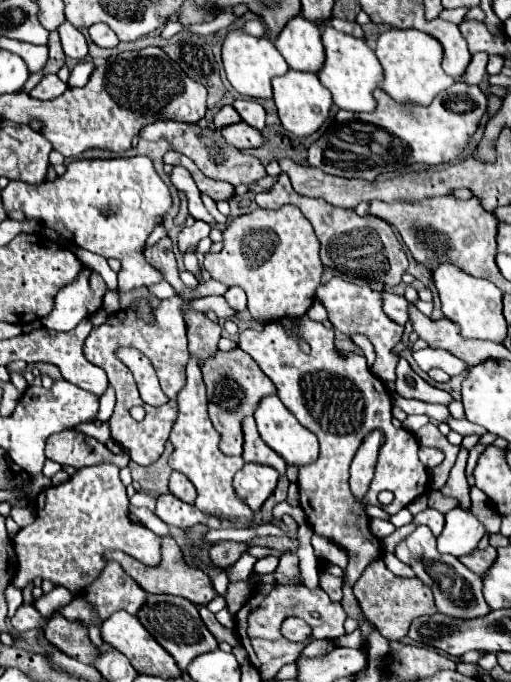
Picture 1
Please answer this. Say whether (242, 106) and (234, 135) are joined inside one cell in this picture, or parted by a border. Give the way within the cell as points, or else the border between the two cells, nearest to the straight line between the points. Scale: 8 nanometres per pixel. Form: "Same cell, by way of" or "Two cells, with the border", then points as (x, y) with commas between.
Two cells, with the border (242, 120), (245, 121), (246, 124), (251, 125), (251, 127), (254, 127), (255, 129), (262, 131)

